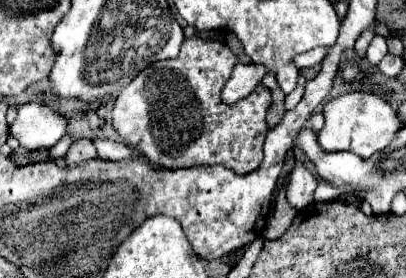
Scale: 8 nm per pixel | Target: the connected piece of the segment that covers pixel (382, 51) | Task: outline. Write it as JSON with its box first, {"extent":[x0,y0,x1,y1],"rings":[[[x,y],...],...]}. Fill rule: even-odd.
{"extent":[367,35,387,65],"rings":[[[375,35],[369,49],[367,49],[367,59],[369,59],[369,63],[377,65],[385,55],[387,55],[387,39]]]}

